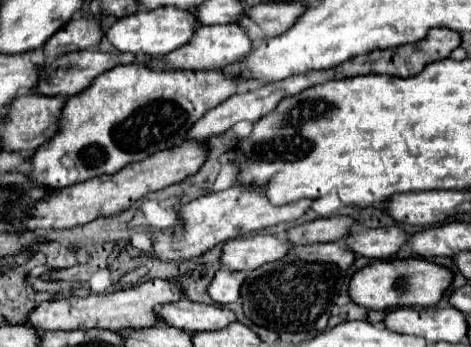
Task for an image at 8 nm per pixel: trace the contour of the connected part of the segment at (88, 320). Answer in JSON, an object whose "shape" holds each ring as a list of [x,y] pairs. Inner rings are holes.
{"shape":[[[152,279],[142,285],[130,287],[126,291],[116,291],[108,295],[88,295],[88,297],[68,297],[68,299],[58,299],[58,301],[44,301],[40,303],[28,317],[28,323],[36,329],[92,329],[92,327],[102,327],[110,331],[134,331],[134,329],[148,329],[154,325],[164,327],[166,323],[158,319],[156,309],[184,299],[184,289],[176,281],[166,281],[166,279]]]}

